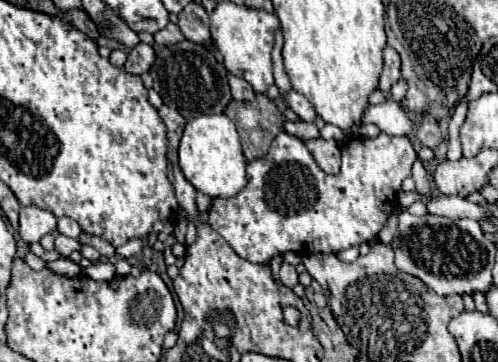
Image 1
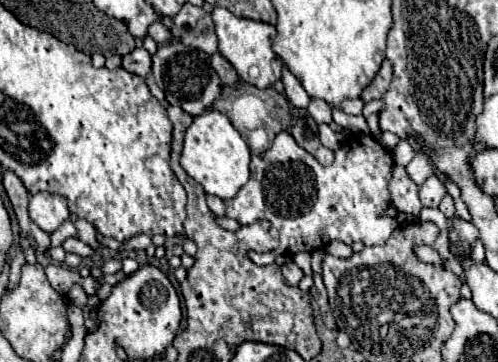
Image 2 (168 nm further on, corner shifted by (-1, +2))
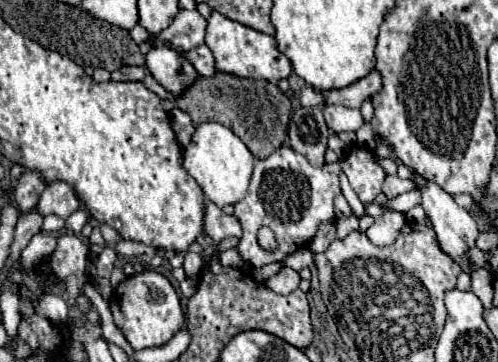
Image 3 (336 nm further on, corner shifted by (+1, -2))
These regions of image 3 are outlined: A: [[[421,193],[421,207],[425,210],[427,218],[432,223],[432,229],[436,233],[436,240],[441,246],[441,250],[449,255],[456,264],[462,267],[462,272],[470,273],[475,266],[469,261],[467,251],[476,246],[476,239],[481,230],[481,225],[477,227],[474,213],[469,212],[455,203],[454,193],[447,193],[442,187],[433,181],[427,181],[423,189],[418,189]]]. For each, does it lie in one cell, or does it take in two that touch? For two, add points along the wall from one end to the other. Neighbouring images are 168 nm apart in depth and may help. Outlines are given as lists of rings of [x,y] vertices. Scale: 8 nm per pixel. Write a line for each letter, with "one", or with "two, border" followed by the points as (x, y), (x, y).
A: one

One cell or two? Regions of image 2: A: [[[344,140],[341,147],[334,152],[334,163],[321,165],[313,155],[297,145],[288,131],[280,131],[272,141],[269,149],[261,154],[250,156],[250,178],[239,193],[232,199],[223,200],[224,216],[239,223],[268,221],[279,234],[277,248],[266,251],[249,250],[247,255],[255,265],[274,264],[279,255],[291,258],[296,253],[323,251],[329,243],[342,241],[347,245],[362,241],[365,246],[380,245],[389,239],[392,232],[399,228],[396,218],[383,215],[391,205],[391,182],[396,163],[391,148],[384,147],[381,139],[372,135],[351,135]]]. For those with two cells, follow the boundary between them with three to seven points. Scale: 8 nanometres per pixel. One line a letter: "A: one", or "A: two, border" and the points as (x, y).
A: one

